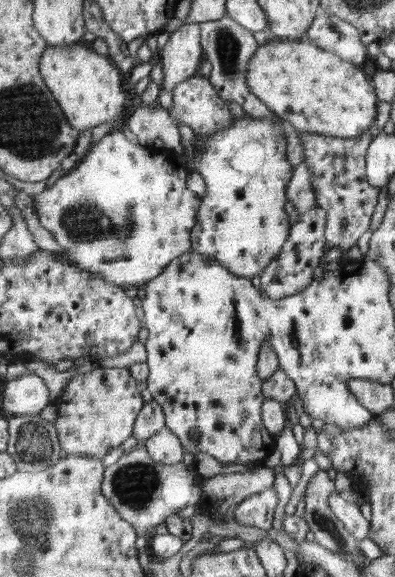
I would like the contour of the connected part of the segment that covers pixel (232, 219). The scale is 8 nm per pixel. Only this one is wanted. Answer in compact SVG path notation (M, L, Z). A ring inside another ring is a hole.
M245 113L234 119L234 123L216 133L214 138L204 142L196 139L195 156L187 161L191 171L199 173L206 184L206 193L197 216L197 224L192 228L192 250L202 255L210 255L226 266L232 274L252 278L262 275L270 262L280 254L282 246L290 236L290 215L286 213L288 185L293 177L294 167L286 159L286 139L283 120L254 119Z

